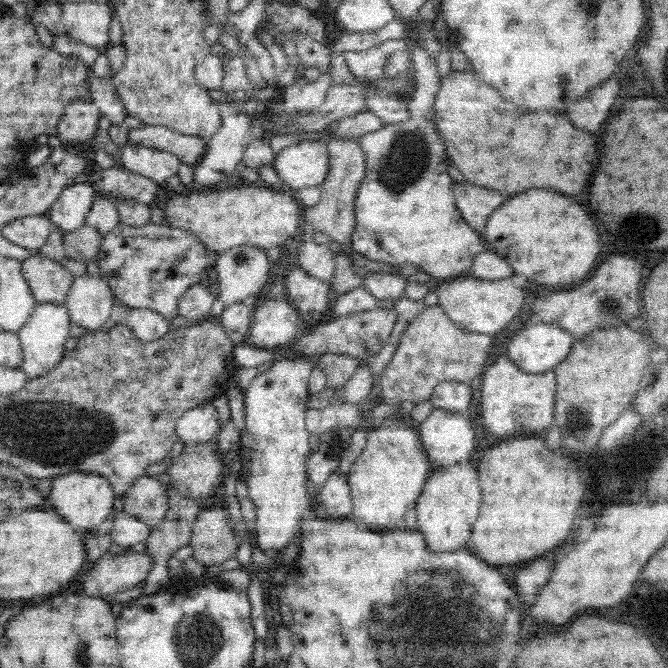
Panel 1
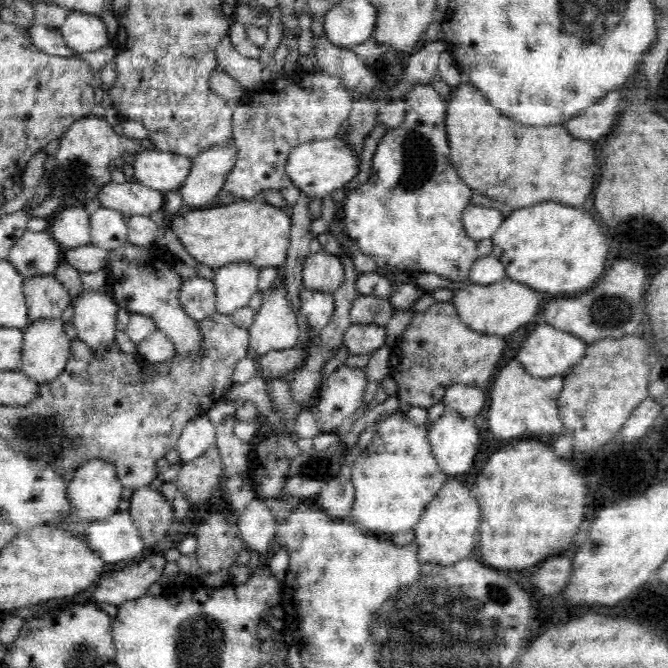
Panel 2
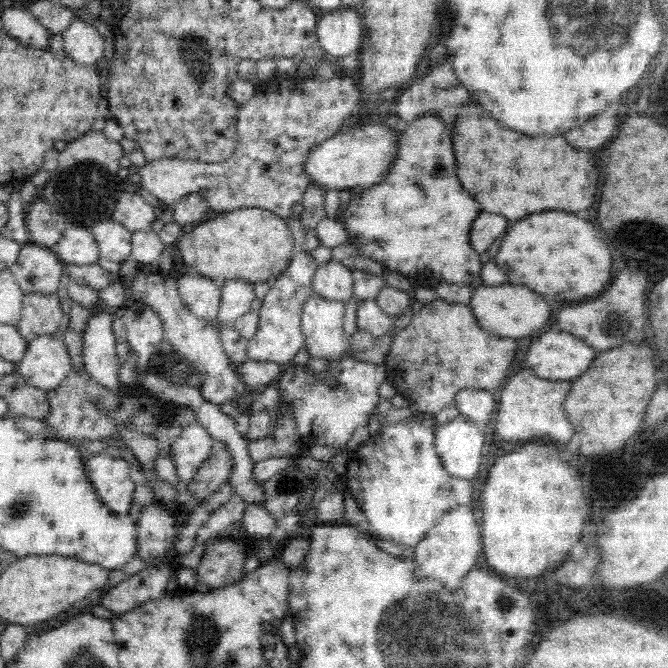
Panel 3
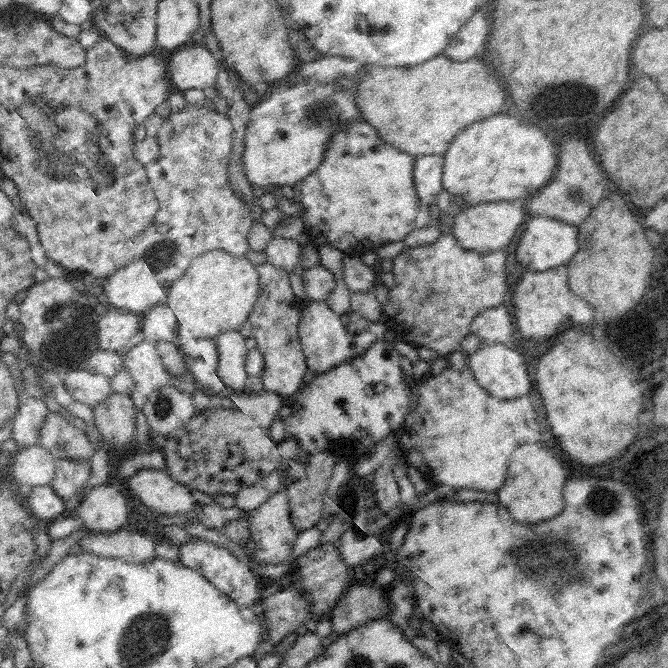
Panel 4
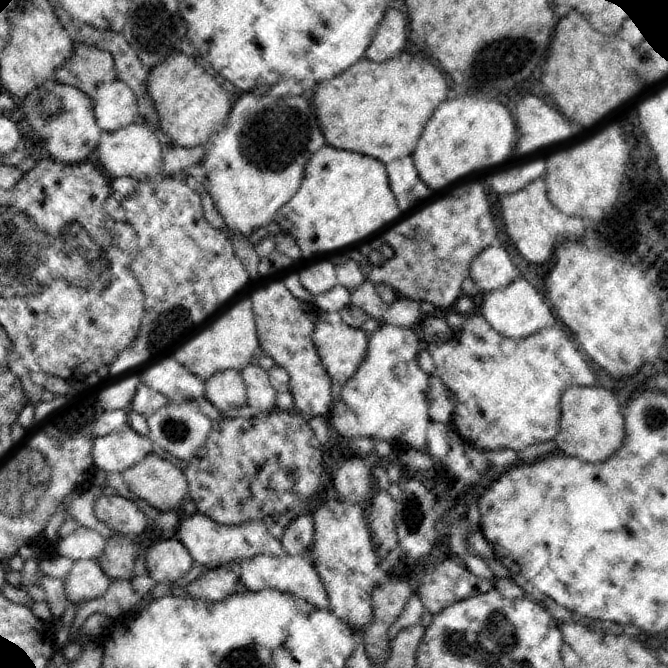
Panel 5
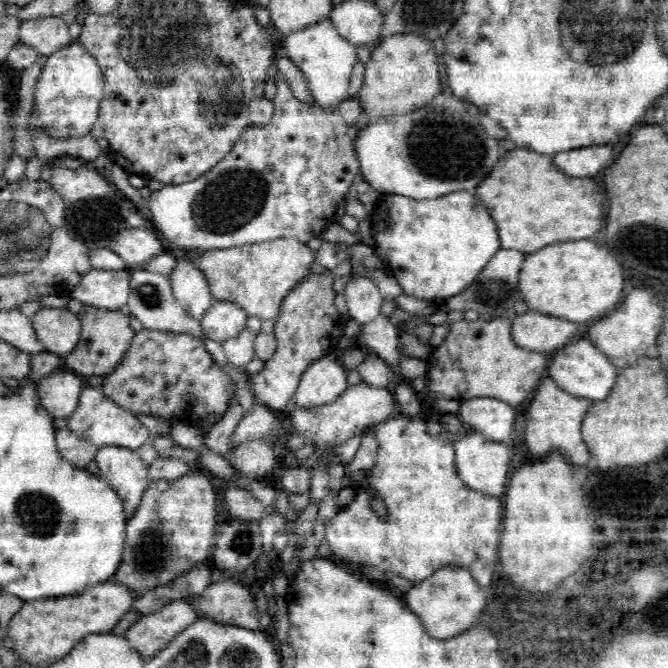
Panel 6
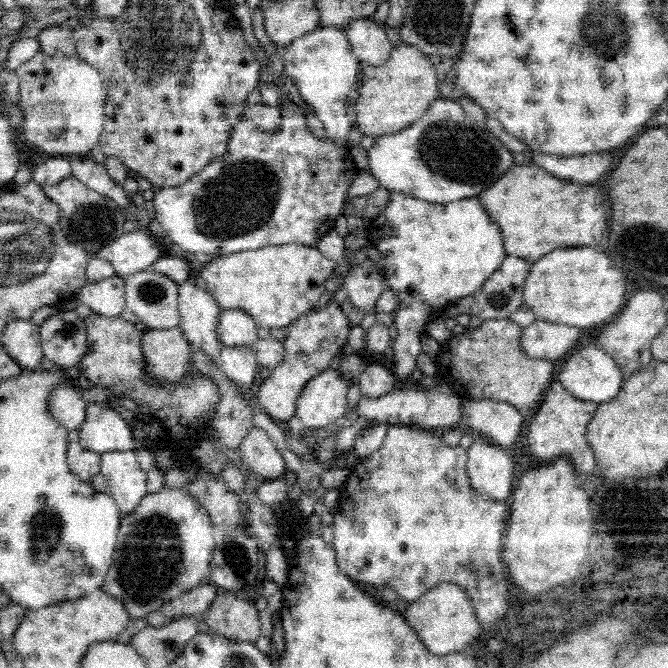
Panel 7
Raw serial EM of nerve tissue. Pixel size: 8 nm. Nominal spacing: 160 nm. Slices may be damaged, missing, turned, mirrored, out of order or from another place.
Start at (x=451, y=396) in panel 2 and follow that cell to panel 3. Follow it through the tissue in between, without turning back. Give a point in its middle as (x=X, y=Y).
(x=477, y=405)

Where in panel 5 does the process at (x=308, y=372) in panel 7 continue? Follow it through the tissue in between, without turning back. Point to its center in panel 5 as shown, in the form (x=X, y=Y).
(x=285, y=324)

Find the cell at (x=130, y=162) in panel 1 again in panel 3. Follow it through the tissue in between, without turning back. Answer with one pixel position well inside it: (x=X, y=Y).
(x=276, y=130)

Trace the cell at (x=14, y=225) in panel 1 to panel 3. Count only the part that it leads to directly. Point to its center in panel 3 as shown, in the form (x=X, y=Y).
(x=39, y=271)

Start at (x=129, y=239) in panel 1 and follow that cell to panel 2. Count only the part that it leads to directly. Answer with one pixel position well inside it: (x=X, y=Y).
(x=135, y=285)

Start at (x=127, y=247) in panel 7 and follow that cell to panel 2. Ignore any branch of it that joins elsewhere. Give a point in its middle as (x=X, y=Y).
(x=132, y=199)

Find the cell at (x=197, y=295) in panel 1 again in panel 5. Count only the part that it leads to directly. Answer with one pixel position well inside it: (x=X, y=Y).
(x=226, y=390)

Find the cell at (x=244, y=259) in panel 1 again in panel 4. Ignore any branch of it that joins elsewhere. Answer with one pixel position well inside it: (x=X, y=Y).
(x=232, y=374)

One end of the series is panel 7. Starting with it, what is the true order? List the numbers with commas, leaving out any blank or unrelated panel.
7, 6, 5, 4, 3, 2, 1

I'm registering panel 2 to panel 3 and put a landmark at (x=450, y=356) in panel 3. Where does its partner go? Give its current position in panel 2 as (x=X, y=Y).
(x=450, y=356)

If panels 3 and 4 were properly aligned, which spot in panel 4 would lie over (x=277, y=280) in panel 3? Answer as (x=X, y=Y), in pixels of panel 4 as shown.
(x=251, y=303)

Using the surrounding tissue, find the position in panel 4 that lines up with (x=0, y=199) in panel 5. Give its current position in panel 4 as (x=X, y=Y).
(x=52, y=80)

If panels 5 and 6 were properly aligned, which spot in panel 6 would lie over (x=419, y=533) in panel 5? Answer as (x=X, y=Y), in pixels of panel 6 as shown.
(x=250, y=539)

